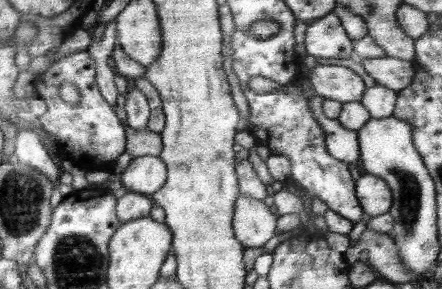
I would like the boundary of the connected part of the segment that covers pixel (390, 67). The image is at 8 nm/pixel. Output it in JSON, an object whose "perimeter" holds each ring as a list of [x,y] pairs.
{"perimeter":[[[392,56],[366,58],[362,64],[369,76],[383,86],[399,92],[412,83],[415,74],[413,61]]]}

